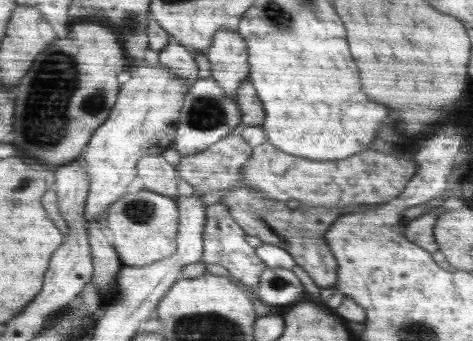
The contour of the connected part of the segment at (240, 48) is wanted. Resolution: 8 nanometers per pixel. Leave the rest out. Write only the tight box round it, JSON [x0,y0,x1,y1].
[207,27,250,100]

